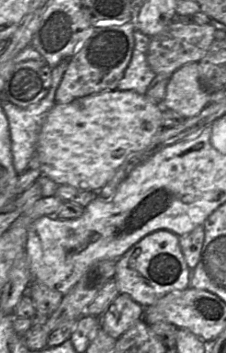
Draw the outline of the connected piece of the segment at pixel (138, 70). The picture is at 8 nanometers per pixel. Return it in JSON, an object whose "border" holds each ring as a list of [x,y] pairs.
{"border":[[[140,30],[134,31],[134,49],[131,60],[116,90],[132,90],[145,95],[156,73],[147,61],[150,37]]]}

